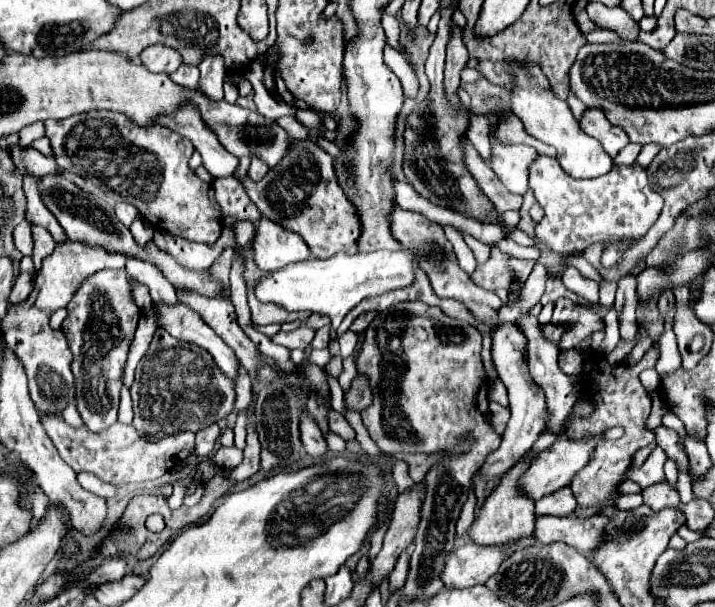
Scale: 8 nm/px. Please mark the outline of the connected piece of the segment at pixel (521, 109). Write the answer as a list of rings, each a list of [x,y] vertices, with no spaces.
[[[512,60],[512,62],[508,62],[508,70],[516,78],[512,82],[512,90],[510,90],[512,114],[522,120],[522,124],[530,136],[540,138],[542,142],[556,148],[558,162],[564,168],[564,172],[578,180],[590,180],[590,178],[608,174],[612,170],[612,158],[604,152],[604,148],[602,148],[602,144],[598,144],[598,140],[594,140],[592,136],[586,136],[582,132],[578,120],[574,118],[574,114],[570,112],[568,104],[566,104],[566,100],[560,100],[554,94],[542,68],[538,64],[520,64],[520,62]]]

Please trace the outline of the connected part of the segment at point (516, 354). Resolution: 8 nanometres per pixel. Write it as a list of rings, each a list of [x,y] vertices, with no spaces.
[[[510,322],[500,324],[500,330],[496,330],[492,334],[492,358],[494,358],[498,376],[504,382],[506,390],[508,390],[510,420],[508,420],[506,430],[502,434],[500,448],[494,450],[494,452],[490,452],[490,456],[486,458],[486,464],[480,468],[482,476],[476,478],[476,498],[478,498],[476,508],[480,508],[482,498],[486,498],[490,494],[490,490],[498,484],[496,476],[502,476],[506,470],[510,470],[532,448],[532,444],[538,440],[540,432],[546,428],[548,416],[546,416],[544,396],[542,396],[542,390],[536,384],[532,384],[532,380],[530,380],[528,366],[526,366],[526,360],[522,356],[522,348],[524,348],[524,336]]]

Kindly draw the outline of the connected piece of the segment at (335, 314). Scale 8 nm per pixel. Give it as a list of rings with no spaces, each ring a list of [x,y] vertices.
[[[378,250],[370,254],[334,254],[332,258],[308,258],[302,262],[288,264],[276,272],[262,276],[254,286],[254,296],[260,302],[272,302],[282,306],[288,312],[306,310],[330,316],[330,339],[337,338],[338,324],[360,300],[378,296],[396,288],[404,288],[414,282],[412,264],[416,264],[416,256],[410,250]]]

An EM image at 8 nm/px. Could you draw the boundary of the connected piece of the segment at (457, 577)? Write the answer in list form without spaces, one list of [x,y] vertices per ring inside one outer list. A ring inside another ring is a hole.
[[[534,538],[520,540],[518,544],[510,544],[510,548],[488,548],[478,544],[462,544],[446,554],[446,566],[440,574],[440,580],[446,588],[472,588],[476,584],[484,584],[494,572],[498,572],[500,564],[514,552],[526,546],[532,546]]]

